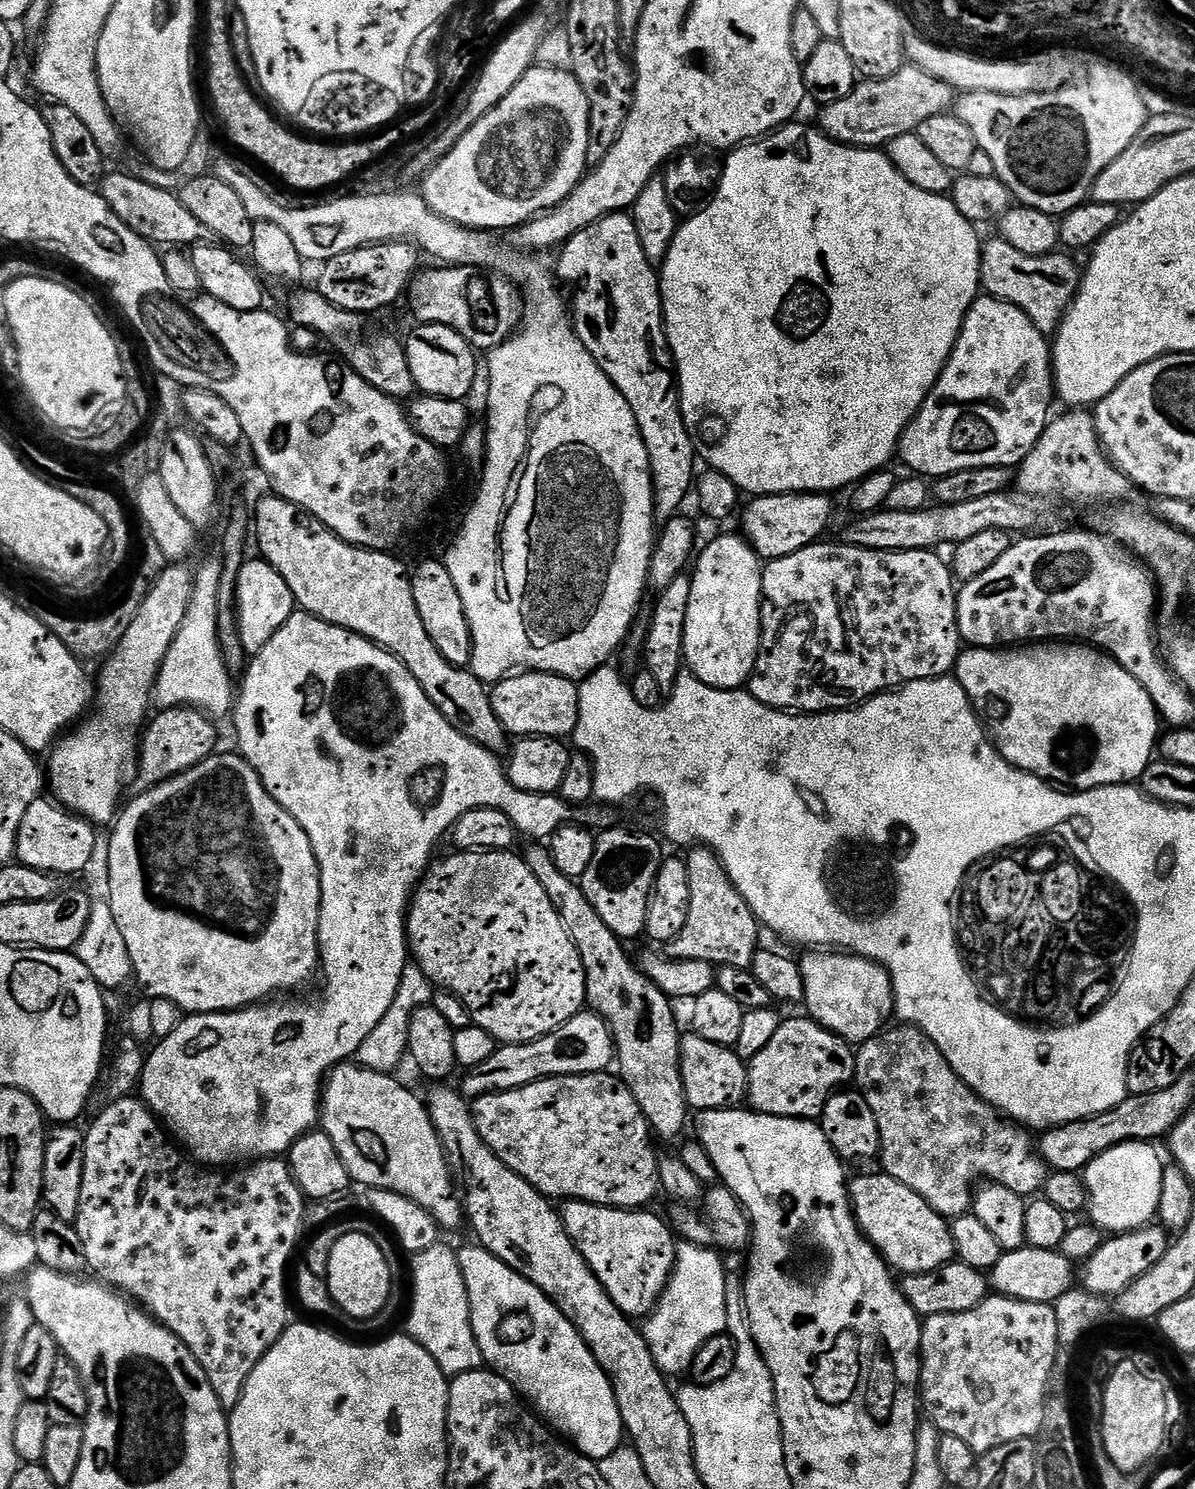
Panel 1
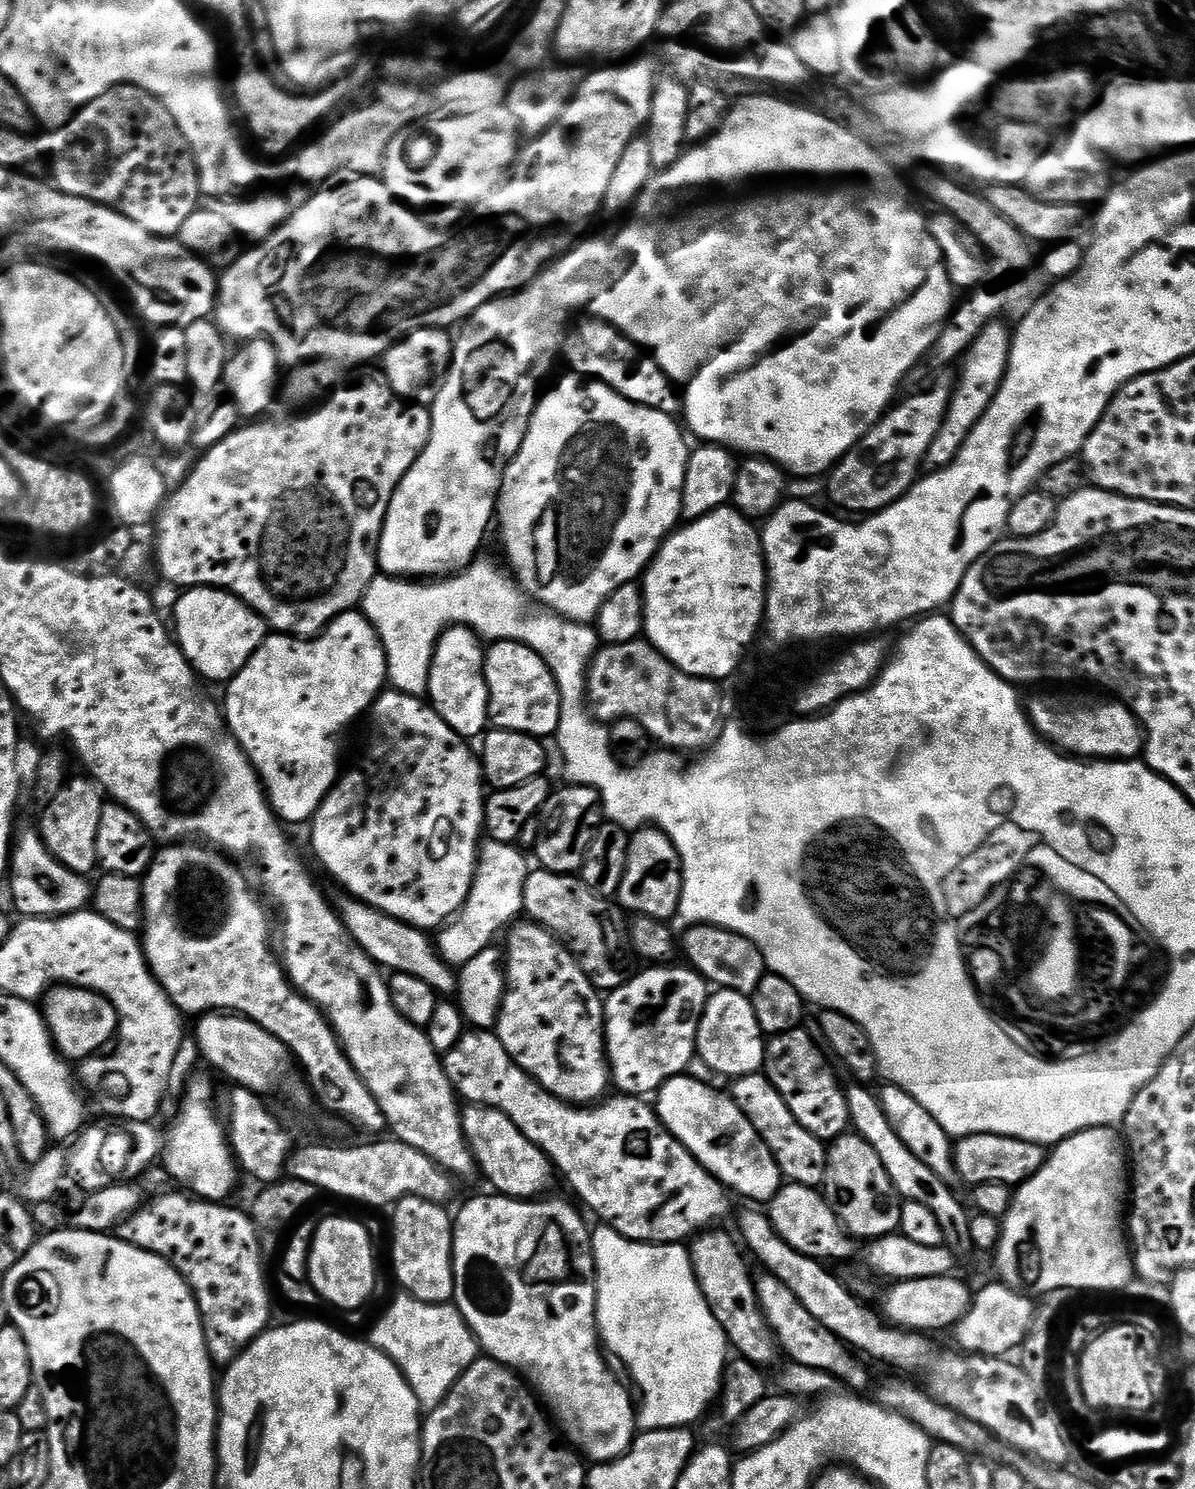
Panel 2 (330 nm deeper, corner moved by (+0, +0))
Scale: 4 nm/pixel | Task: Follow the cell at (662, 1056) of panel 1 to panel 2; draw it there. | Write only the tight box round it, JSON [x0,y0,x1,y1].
[691,1230,782,1366]

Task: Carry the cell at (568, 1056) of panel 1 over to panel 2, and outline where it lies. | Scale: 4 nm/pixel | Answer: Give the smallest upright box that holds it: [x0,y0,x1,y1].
[604,965,710,1098]

